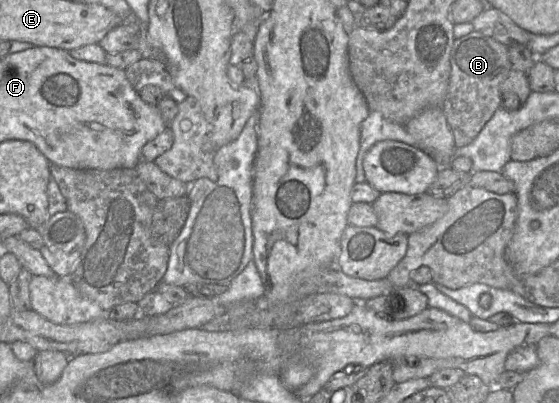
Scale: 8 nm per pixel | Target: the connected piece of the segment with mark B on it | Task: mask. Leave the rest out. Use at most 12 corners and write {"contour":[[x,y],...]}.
{"contour":[[454,40],[442,109],[457,148],[501,107],[508,47]]}

